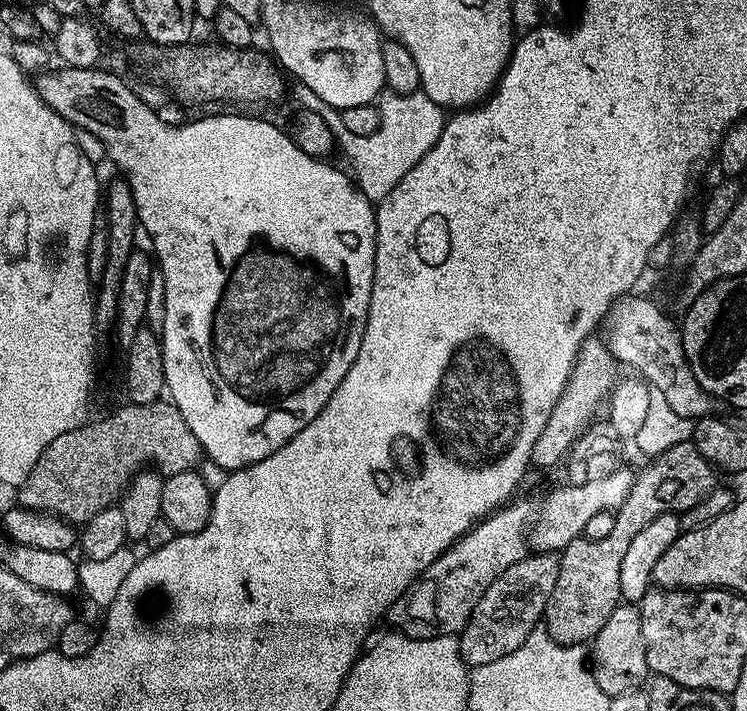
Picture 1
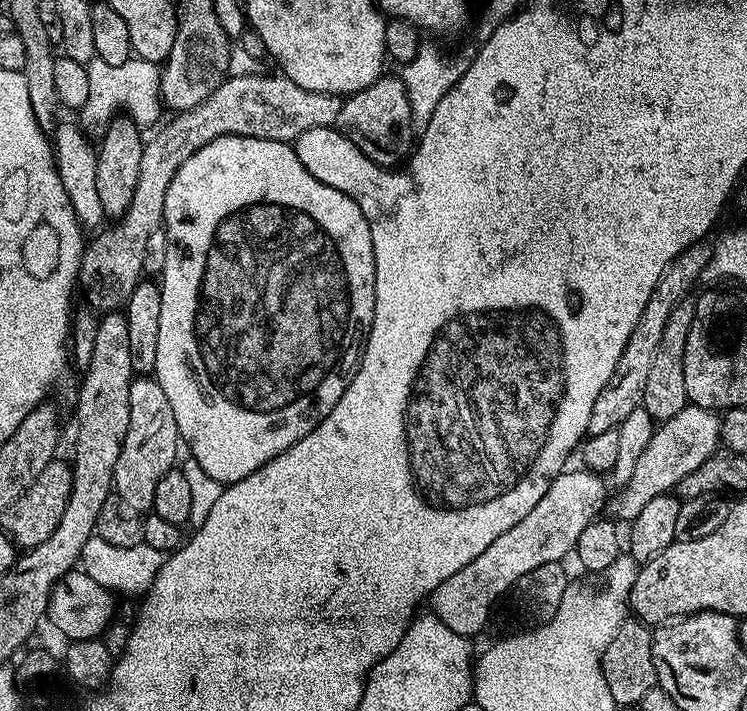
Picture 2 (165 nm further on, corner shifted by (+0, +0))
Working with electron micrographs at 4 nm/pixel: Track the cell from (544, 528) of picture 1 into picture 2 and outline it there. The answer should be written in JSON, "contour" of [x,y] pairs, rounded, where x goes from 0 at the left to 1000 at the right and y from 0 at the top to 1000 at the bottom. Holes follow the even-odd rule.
{"contour":[[[922,567],[920,574],[902,582],[902,588],[888,592],[874,606],[870,627],[859,633],[859,644],[854,644],[854,655],[849,655],[843,678],[829,688],[831,726],[829,730],[843,734],[854,729],[859,712],[865,712],[870,700],[898,693],[910,682],[913,672],[918,672],[918,667],[929,667],[929,661],[934,661],[940,650],[959,640],[967,624],[964,592],[965,586],[957,578],[936,574],[929,567]]]}

